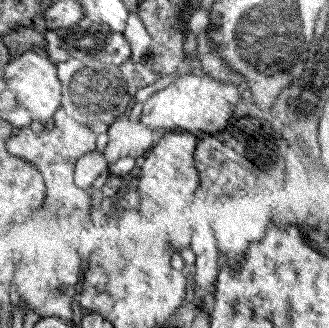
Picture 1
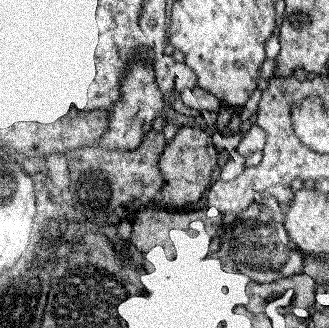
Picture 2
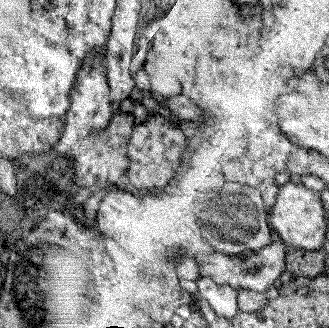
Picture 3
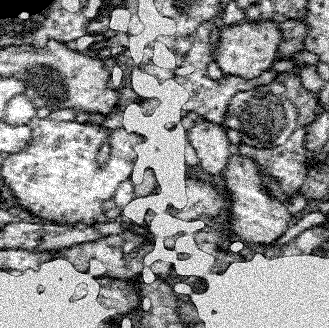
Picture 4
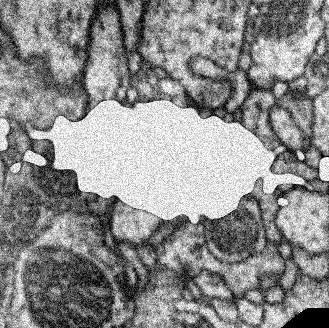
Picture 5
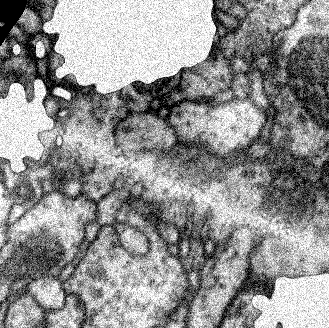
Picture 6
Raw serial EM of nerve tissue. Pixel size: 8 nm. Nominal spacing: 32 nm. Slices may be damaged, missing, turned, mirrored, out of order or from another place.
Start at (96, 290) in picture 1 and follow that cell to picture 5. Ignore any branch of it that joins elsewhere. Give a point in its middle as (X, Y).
(189, 16)

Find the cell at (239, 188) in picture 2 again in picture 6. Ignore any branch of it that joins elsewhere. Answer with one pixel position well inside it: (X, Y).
(145, 129)

